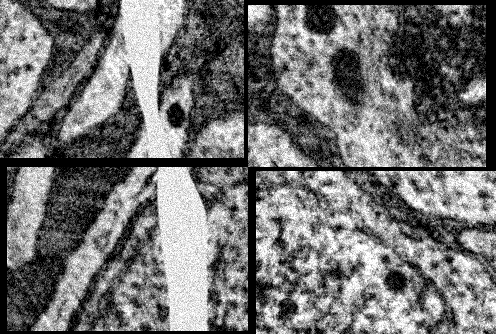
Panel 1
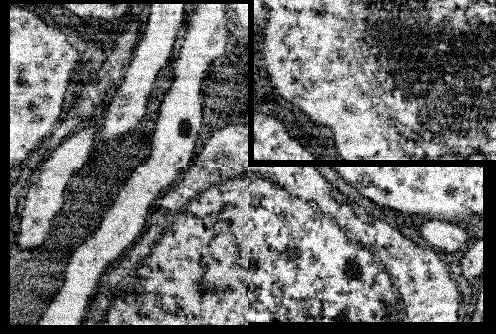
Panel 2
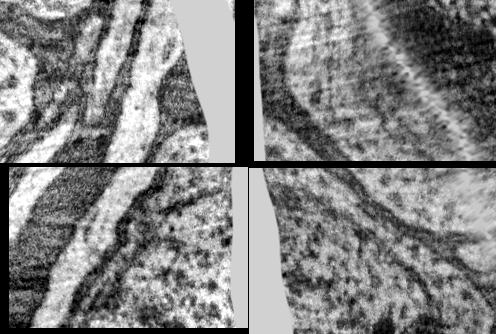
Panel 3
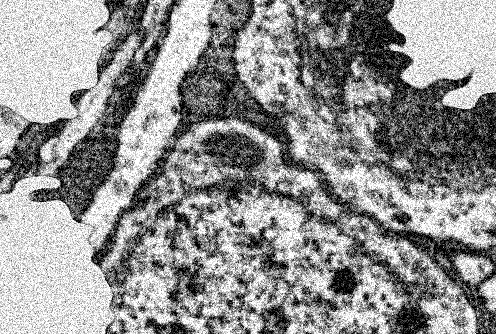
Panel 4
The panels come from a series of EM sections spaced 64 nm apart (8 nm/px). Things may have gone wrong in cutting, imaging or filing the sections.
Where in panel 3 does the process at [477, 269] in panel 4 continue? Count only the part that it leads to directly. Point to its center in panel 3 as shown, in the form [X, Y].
[482, 257]

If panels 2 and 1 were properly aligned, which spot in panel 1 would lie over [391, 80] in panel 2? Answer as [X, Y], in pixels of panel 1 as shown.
[388, 89]

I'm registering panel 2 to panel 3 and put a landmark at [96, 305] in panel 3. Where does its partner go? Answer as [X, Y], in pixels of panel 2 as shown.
[111, 292]

